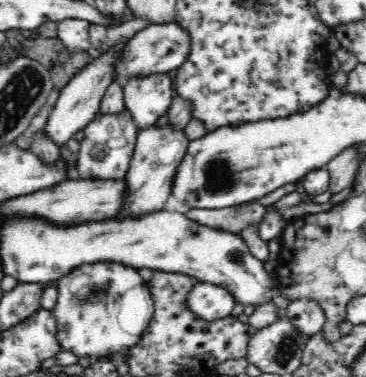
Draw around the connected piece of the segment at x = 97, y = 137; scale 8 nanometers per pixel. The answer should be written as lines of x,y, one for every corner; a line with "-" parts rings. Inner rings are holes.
122,110
120,115
100,115
84,128
85,139
79,144
76,172
80,180
123,180
139,134
139,129
130,119
130,113

